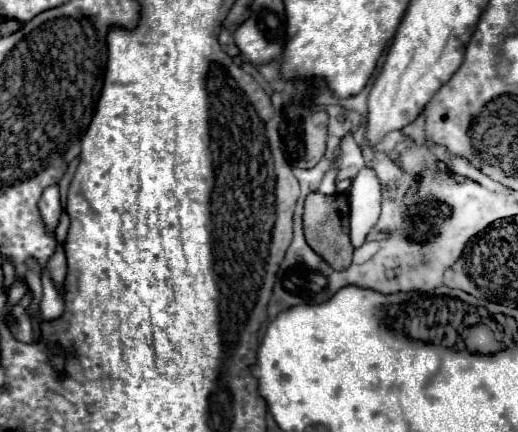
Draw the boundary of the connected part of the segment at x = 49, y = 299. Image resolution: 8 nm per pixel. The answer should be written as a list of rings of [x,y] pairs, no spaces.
[[[43,269],[43,299],[41,299],[41,305],[45,305],[45,309],[51,309],[51,319],[59,319],[63,309],[65,309],[65,303],[63,299],[59,297],[49,273]]]

